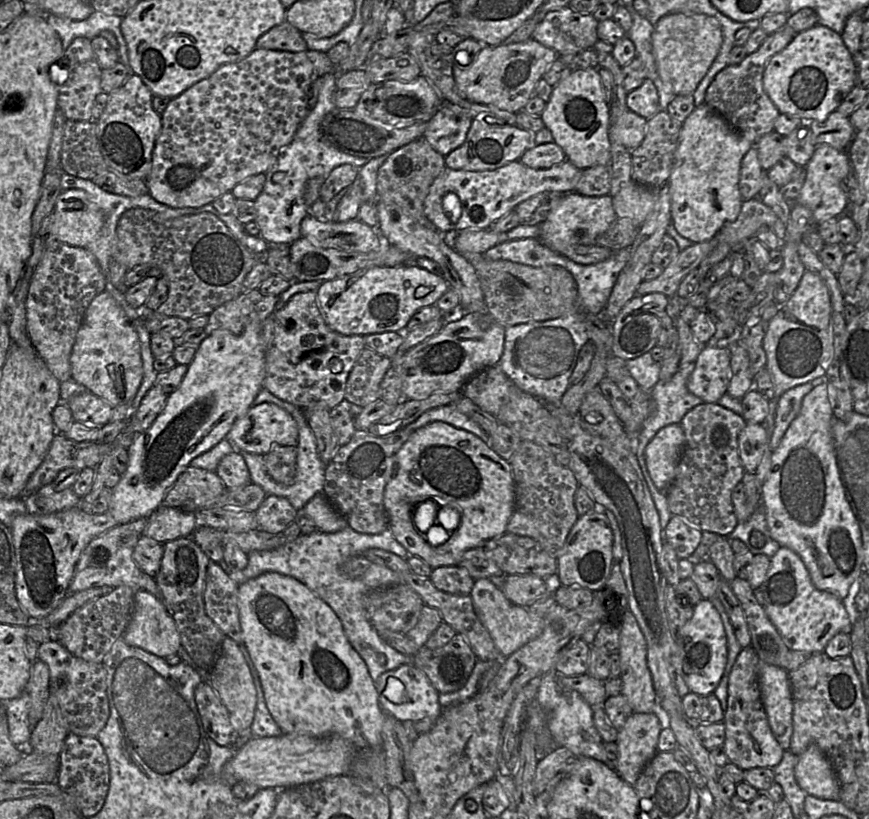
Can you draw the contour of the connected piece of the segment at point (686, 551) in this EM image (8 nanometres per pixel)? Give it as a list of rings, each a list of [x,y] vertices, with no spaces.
[[[672,515],[664,529],[664,540],[673,547],[679,559],[688,559],[700,544],[702,532],[681,517]]]

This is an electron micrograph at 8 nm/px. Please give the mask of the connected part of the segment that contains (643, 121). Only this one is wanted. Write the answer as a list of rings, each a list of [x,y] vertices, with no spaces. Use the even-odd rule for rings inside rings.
[[[610,103],[609,139],[633,150],[643,141],[647,131],[647,119],[629,108]]]

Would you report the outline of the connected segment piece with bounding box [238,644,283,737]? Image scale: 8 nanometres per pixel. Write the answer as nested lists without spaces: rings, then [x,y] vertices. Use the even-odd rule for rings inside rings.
[[[238,644],[238,646],[241,652],[243,653],[245,661],[253,677],[257,694],[256,711],[252,725],[250,727],[250,732],[253,734],[254,737],[280,736],[283,734],[283,731],[273,719],[272,715],[270,714],[267,708],[261,681],[258,672],[255,668],[255,665],[251,659],[251,656],[248,652],[248,649],[247,647],[245,647],[245,644]]]

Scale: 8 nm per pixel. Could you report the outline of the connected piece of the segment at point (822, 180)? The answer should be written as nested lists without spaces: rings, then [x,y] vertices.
[[[827,144],[817,145],[805,170],[805,182],[796,202],[810,209],[817,223],[844,214],[849,206],[847,178],[850,159],[847,151],[835,149]]]

